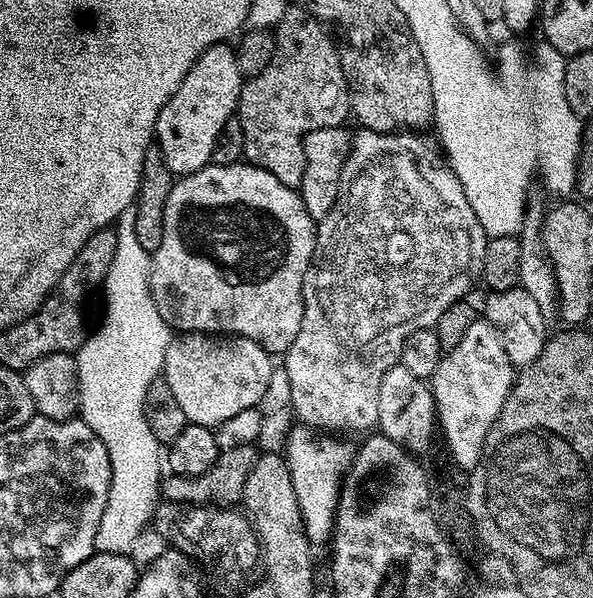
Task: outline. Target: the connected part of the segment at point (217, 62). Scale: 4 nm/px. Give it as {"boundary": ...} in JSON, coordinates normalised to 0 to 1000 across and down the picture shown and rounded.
{"boundary":[[[376,70],[347,82],[347,89],[341,89],[341,95],[334,95],[334,102],[327,102],[320,122],[314,122],[314,135],[307,135],[307,142],[300,142],[300,156],[293,156],[293,162],[287,162],[287,169],[280,169],[280,176],[273,176],[273,189],[266,189],[260,232],[280,276],[290,284],[292,294],[309,296],[352,278],[359,271],[358,258],[363,239],[376,219],[376,211],[381,209],[384,199],[400,191],[405,147],[411,142],[413,127],[406,125],[401,115],[396,84],[384,77],[383,70]]]}

